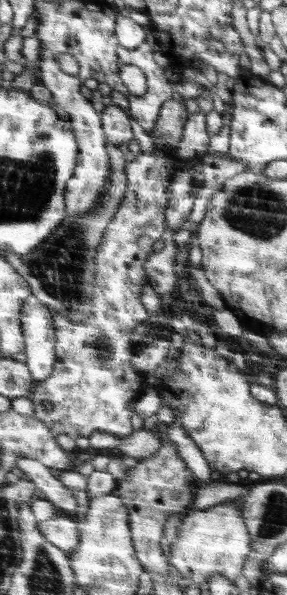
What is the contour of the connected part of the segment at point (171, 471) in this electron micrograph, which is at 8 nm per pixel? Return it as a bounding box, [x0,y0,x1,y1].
[115,435,193,577]

